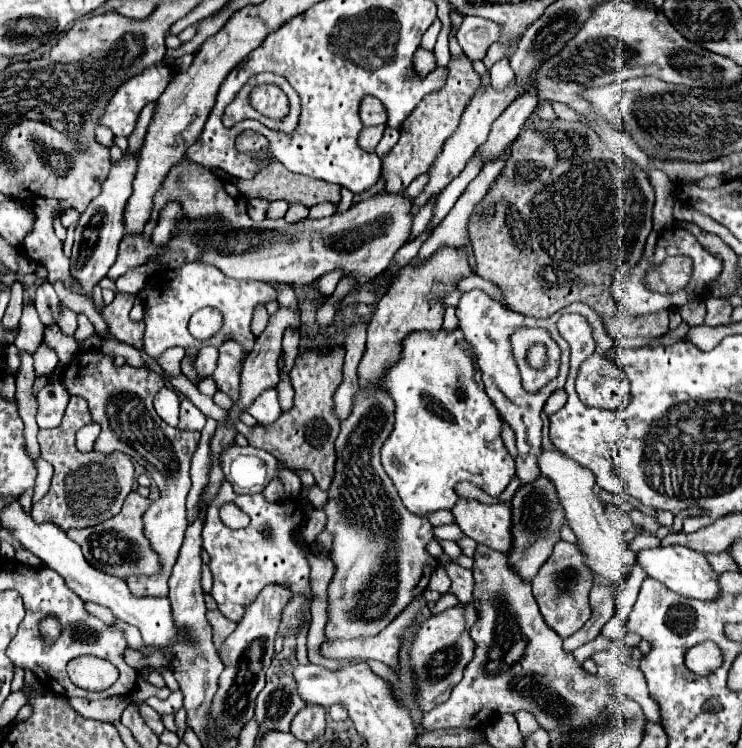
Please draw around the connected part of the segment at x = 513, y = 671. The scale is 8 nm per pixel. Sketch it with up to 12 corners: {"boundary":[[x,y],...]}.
{"boundary":[[505,554],[473,560],[475,654],[425,730],[491,712],[547,732],[613,702],[547,628]]}

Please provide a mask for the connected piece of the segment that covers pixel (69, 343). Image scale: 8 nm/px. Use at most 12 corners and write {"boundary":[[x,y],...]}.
{"boundary":[[55,324],[43,342],[67,366],[79,350],[73,336],[61,336]]}

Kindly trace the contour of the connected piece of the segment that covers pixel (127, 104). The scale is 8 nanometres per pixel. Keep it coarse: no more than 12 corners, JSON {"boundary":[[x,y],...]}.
{"boundary":[[165,60],[115,90],[99,124],[129,138],[173,78]]}

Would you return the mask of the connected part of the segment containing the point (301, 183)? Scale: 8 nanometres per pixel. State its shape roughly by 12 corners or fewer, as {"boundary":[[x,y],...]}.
{"boundary":[[267,164],[233,182],[247,198],[315,204],[341,200],[341,188]]}

